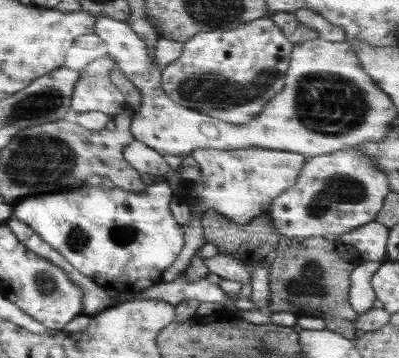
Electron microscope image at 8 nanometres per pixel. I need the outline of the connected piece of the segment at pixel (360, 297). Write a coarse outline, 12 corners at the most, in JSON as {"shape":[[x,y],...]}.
{"shape":[[366,261],[351,274],[349,305],[358,314],[378,298],[371,285],[383,262]]}

